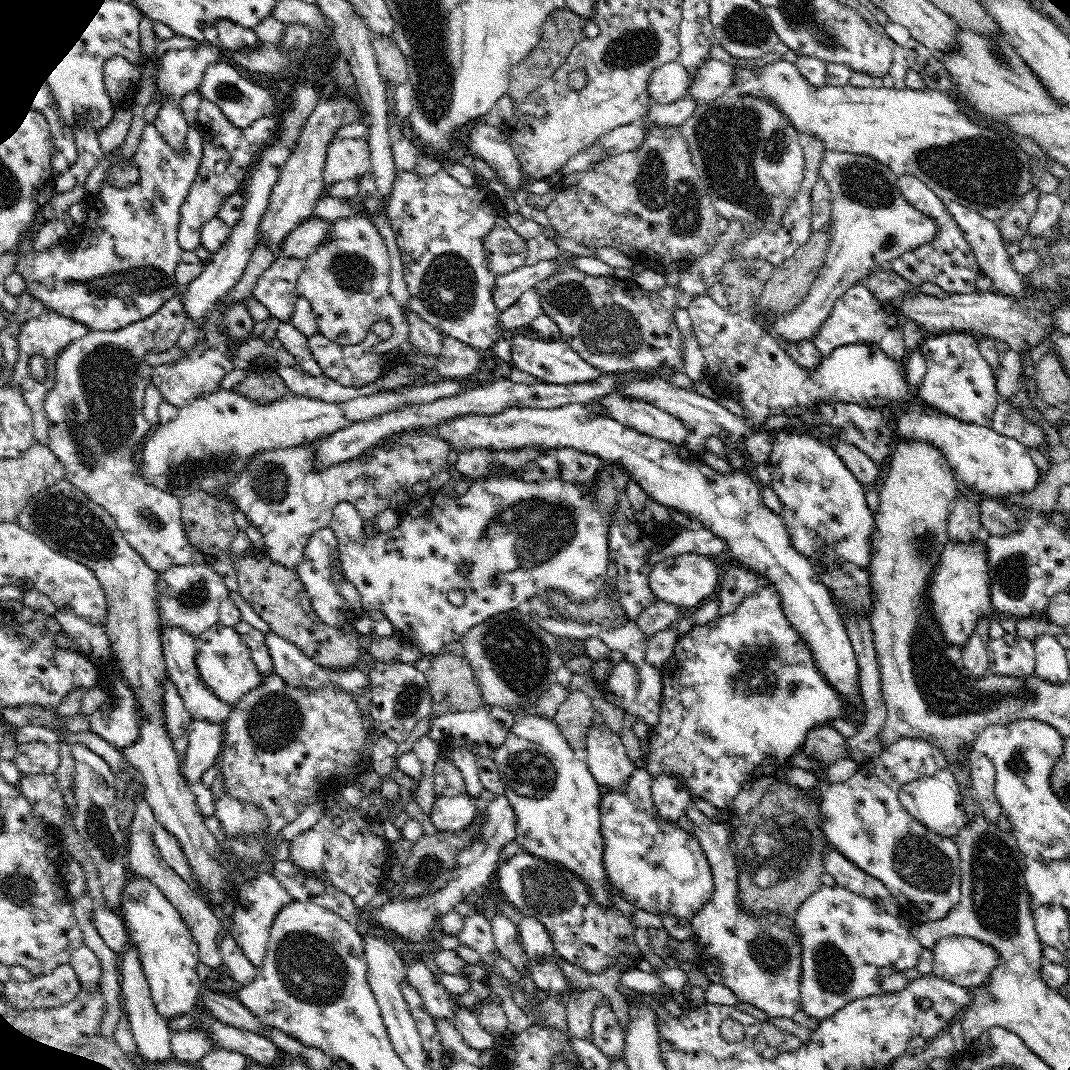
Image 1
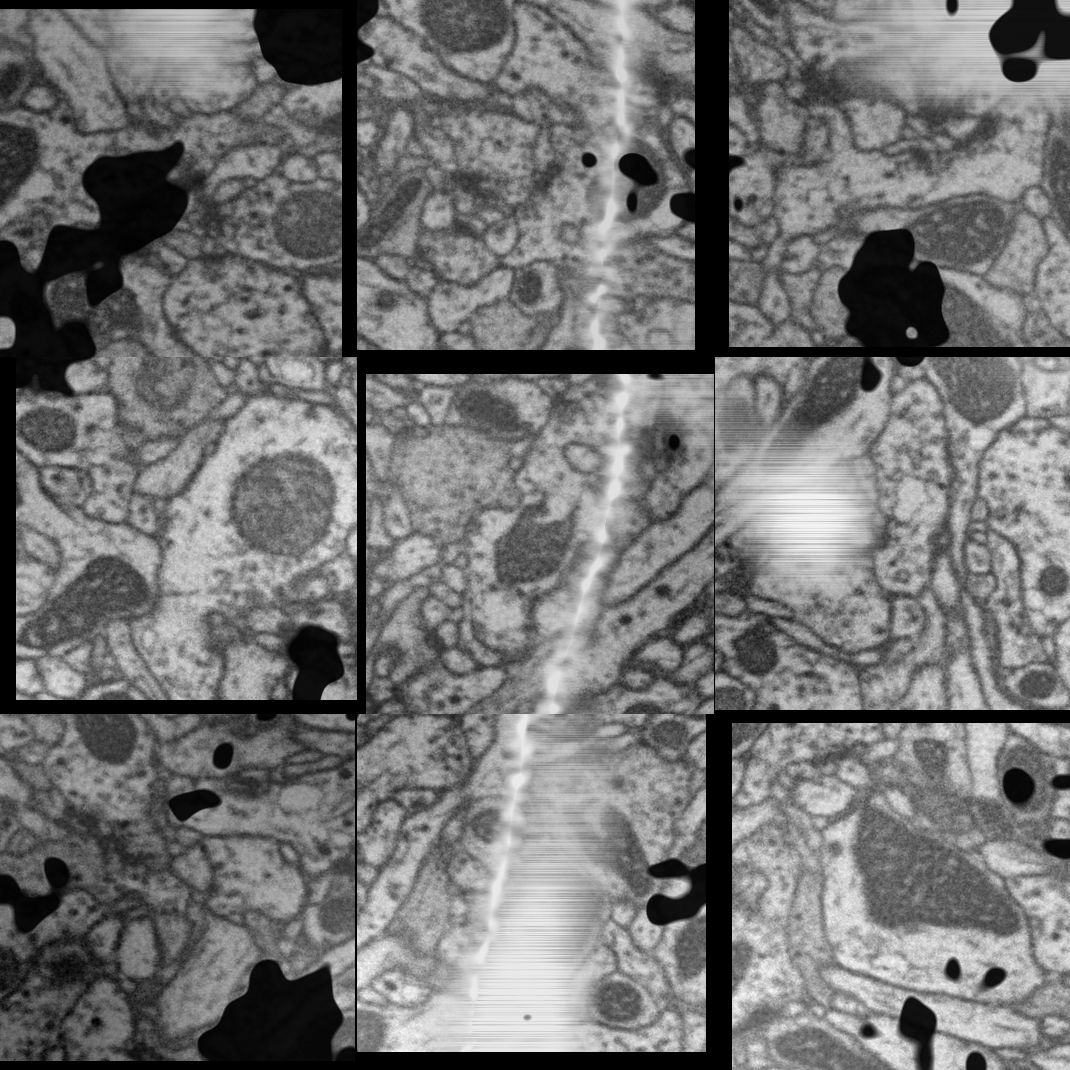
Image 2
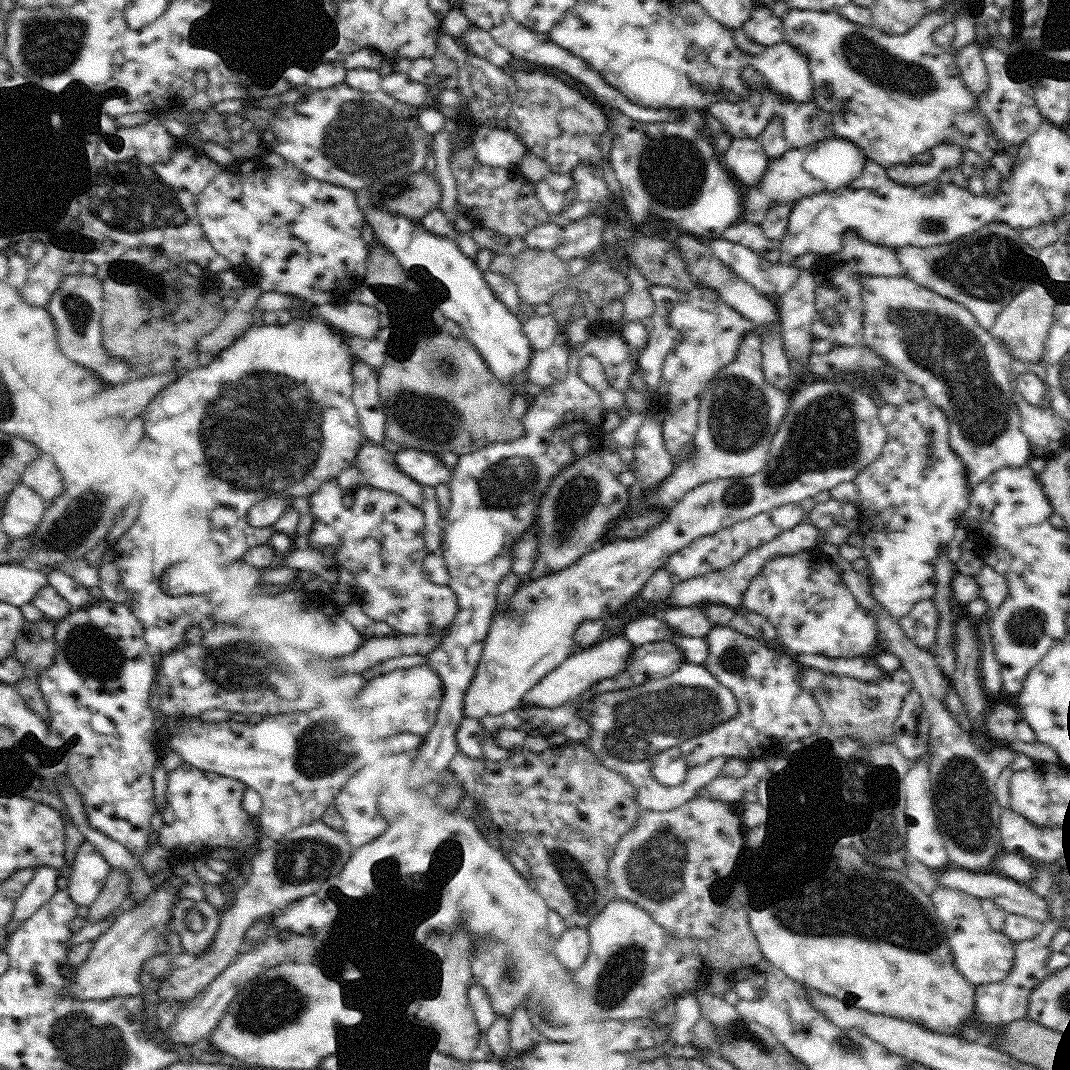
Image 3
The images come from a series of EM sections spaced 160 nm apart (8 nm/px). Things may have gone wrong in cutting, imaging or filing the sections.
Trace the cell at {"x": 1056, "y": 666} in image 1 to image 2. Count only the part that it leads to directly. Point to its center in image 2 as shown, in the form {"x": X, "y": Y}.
{"x": 60, "y": 679}

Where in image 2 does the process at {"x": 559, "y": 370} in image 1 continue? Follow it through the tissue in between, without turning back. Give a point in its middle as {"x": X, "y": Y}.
{"x": 662, "y": 650}

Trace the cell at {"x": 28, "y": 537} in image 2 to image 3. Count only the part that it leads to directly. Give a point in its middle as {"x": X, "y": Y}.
{"x": 43, "y": 476}

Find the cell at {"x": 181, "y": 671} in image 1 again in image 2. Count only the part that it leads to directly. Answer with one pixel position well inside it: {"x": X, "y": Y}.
{"x": 1008, "y": 156}

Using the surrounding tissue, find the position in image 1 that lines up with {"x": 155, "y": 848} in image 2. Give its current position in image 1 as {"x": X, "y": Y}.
{"x": 1038, "y": 442}

